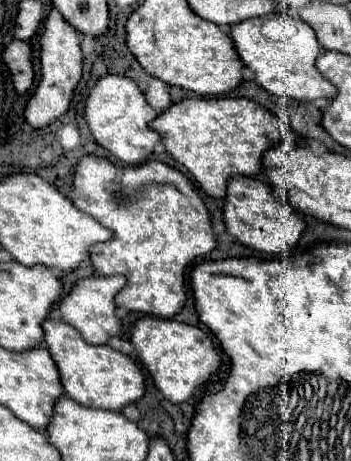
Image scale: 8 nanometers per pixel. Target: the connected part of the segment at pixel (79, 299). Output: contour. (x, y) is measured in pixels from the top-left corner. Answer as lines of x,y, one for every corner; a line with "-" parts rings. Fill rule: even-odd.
90,276
84,280
78,280
72,290
58,302
58,310
62,314
62,320
68,322
72,328
76,328
86,342
90,344
106,344
110,336
120,334
120,320
116,318
116,304
114,296
120,292
126,284
124,276

